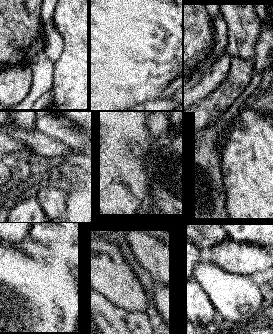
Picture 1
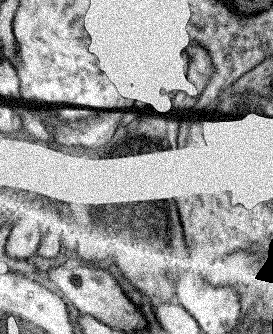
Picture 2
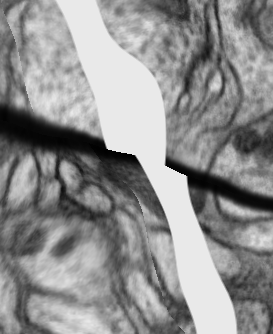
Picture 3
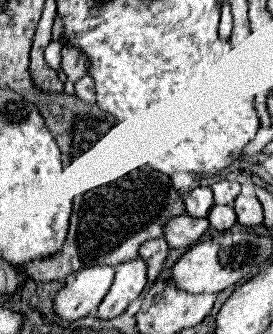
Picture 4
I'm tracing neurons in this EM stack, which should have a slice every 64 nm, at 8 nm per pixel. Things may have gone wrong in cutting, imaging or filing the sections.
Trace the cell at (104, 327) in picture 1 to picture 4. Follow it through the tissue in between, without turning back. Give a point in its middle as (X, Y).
(164, 313)

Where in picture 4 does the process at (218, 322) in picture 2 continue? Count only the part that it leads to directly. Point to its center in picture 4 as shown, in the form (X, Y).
(80, 296)

